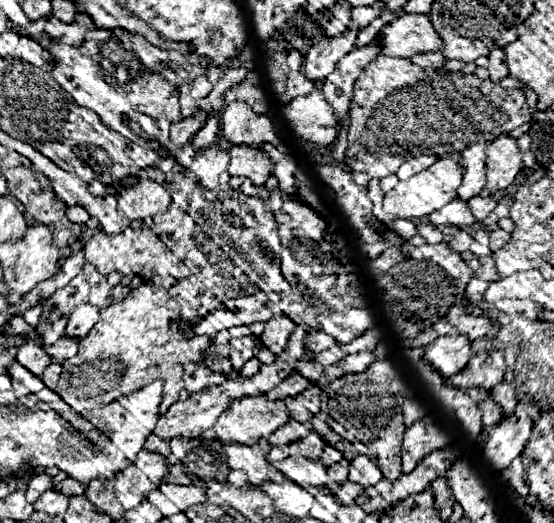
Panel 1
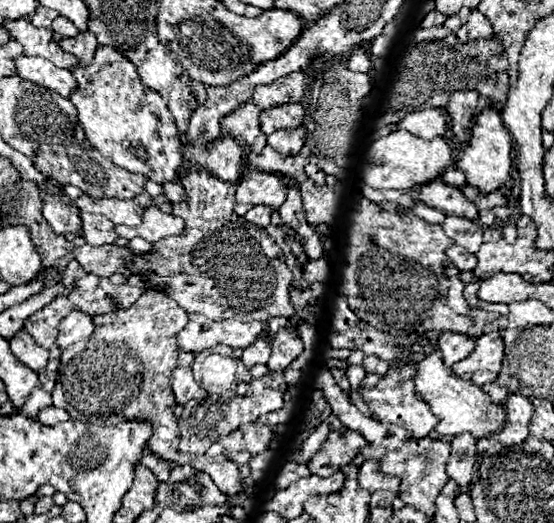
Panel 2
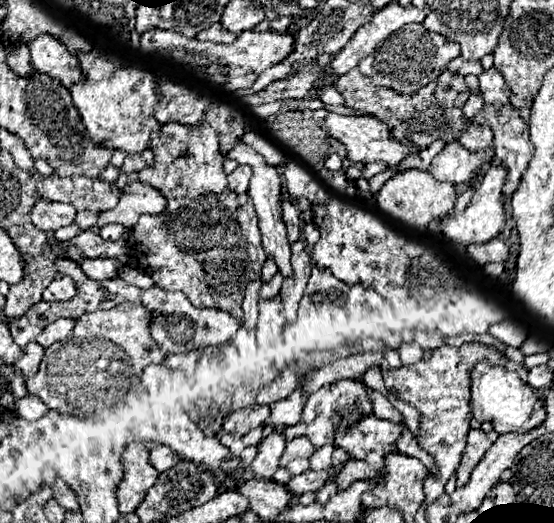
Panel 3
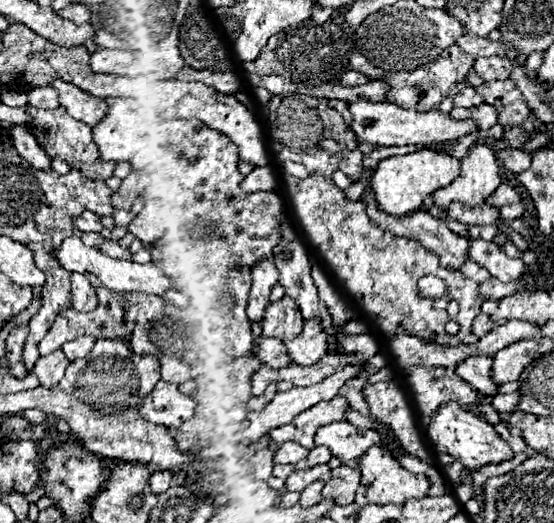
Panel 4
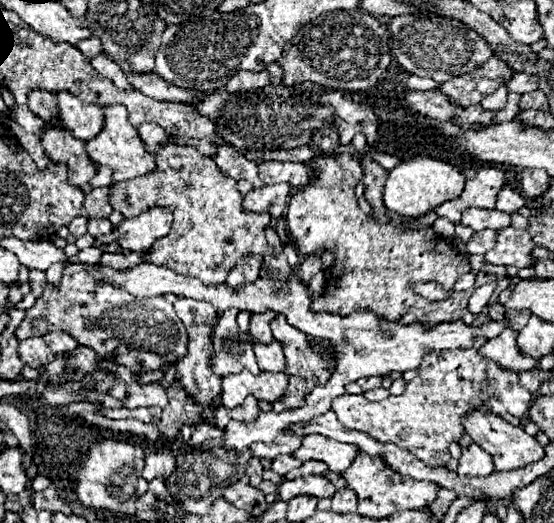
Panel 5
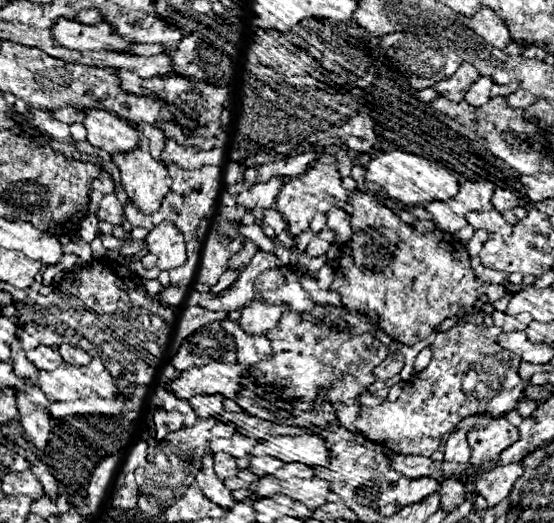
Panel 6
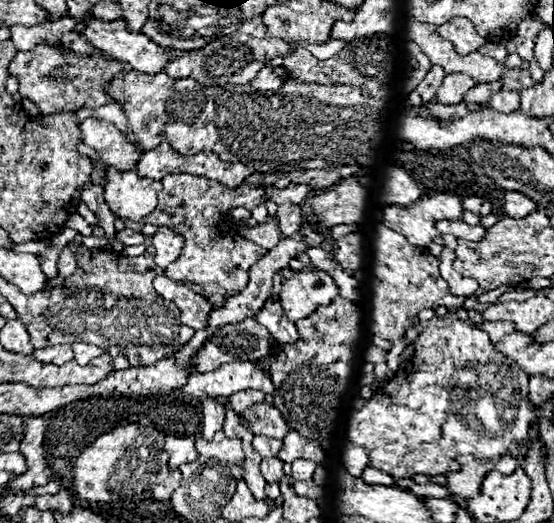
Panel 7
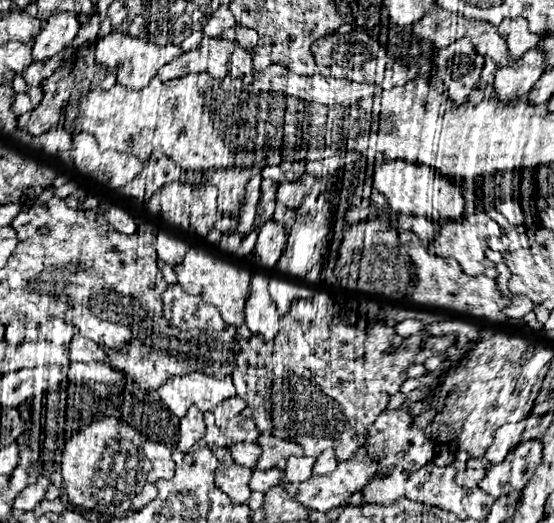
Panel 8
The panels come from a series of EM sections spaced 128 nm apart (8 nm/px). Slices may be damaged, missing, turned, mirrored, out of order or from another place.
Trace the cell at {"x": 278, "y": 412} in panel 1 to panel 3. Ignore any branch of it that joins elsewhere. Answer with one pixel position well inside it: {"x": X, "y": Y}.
{"x": 243, "y": 423}

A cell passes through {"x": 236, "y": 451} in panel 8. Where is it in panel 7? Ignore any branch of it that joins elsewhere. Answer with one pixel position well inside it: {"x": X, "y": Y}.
{"x": 265, "y": 448}

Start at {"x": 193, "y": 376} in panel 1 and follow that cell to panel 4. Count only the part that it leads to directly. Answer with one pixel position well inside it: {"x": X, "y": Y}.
{"x": 165, "y": 405}

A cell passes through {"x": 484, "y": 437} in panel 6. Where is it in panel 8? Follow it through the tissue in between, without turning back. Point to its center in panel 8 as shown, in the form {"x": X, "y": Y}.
{"x": 512, "y": 474}

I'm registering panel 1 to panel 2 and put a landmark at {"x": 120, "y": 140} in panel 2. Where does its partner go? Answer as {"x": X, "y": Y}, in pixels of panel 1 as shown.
{"x": 123, "y": 123}

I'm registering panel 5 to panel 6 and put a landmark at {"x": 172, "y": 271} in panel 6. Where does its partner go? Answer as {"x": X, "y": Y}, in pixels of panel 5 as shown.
{"x": 158, "y": 257}

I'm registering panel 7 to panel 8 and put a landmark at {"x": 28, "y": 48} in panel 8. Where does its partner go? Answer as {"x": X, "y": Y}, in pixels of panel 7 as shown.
{"x": 23, "y": 27}

